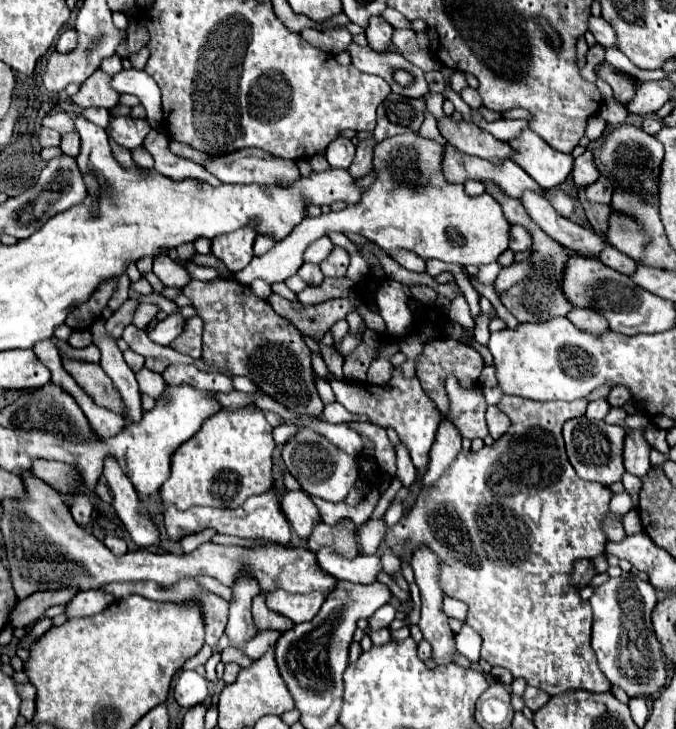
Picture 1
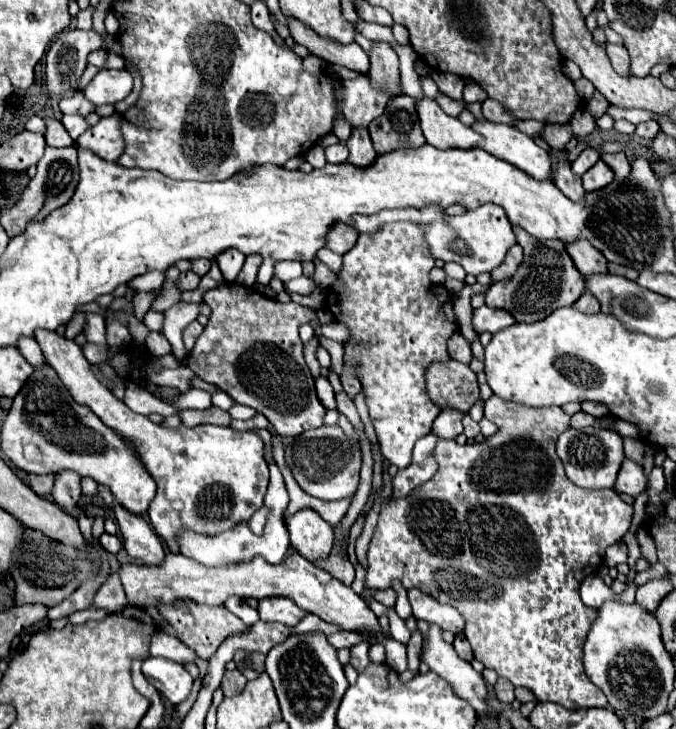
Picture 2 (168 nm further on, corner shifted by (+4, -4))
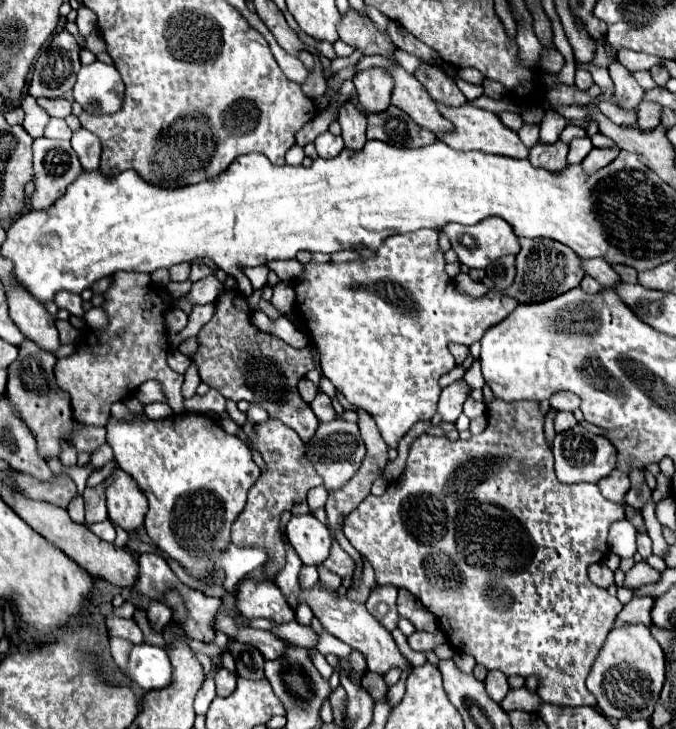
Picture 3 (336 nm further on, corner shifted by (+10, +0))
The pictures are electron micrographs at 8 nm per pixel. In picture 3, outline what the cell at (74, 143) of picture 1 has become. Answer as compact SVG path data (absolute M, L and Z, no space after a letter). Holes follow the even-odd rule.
M27 95L27 97L23 99L21 107L23 107L23 111L25 111L25 121L23 121L25 131L27 131L33 139L41 137L51 117L45 115L45 111L41 111L41 107L37 105L37 101L35 101L31 95Z

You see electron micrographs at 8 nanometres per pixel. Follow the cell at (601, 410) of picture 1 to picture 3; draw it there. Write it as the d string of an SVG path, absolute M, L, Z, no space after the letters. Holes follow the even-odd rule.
M557 413L557 417L555 417L555 431L557 433L573 429L575 425L577 425L577 419L573 413Z

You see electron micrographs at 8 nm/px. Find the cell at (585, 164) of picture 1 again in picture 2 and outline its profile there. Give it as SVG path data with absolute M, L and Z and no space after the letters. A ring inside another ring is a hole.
M585 149L579 157L577 157L577 161L573 161L571 163L571 167L573 167L573 173L577 173L577 175L583 175L587 169L591 169L595 163L599 161L599 153L595 151L595 149Z

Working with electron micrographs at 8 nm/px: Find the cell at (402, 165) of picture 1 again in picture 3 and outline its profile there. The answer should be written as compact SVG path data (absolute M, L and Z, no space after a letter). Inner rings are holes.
M487 217L477 225L447 223L443 233L449 237L459 261L471 269L485 269L501 255L519 253L517 235L501 217Z

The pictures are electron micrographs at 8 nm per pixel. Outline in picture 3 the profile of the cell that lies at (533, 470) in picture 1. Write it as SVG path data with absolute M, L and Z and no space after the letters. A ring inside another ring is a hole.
M495 397L487 403L487 429L483 433L473 435L467 441L461 441L461 439L449 441L447 437L431 437L431 435L423 433L421 437L417 437L413 441L413 445L409 449L409 457L407 457L403 475L397 481L393 481L381 497L369 495L365 501L361 501L359 507L355 511L351 511L349 517L345 519L343 533L351 541L351 545L363 557L367 557L369 563L373 565L377 585L395 585L395 587L403 587L403 589L411 591L439 619L439 625L445 631L445 635L451 639L451 643L453 645L459 643L463 647L463 653L475 657L477 663L485 665L487 669L499 669L507 677L521 675L527 679L527 677L535 675L539 679L537 695L545 703L551 703L557 707L579 707L579 705L595 707L597 699L593 695L589 695L589 691L585 687L585 679L597 657L597 651L601 649L601 643L605 641L607 631L613 627L613 621L615 621L617 613L623 609L623 605L617 597L611 597L607 593L607 589L601 589L589 581L587 567L591 563L601 561L609 553L609 547L607 547L609 527L611 527L611 523L625 519L625 509L621 503L613 503L613 501L605 499L597 485L559 483L559 479L555 477L555 471L553 471L553 453L545 439L543 423L545 423L545 413L541 411L539 403L535 403L535 401L533 403L517 403L517 401L507 403L499 397Z

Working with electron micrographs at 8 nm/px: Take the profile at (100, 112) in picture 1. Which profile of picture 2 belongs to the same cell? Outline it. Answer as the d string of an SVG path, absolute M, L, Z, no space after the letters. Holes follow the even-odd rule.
M63 115L61 123L63 123L63 127L67 129L67 133L69 133L69 137L71 137L73 141L75 141L83 131L89 129L89 125L85 123L85 117L81 117L81 115Z

